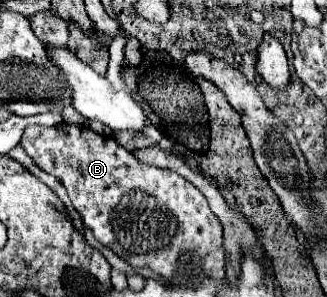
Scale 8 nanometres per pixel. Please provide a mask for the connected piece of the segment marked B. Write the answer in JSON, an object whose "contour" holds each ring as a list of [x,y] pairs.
{"contour":[[[66,122],[52,128],[28,126],[22,136],[22,146],[44,172],[56,176],[64,184],[74,208],[84,218],[84,224],[94,232],[94,238],[106,248],[114,250],[128,264],[148,266],[154,270],[154,274],[172,278],[178,254],[190,250],[194,264],[200,266],[208,276],[216,280],[224,278],[222,226],[218,218],[214,218],[204,194],[180,174],[138,160],[136,154],[120,146],[114,136],[96,134],[88,126],[74,126]]]}

